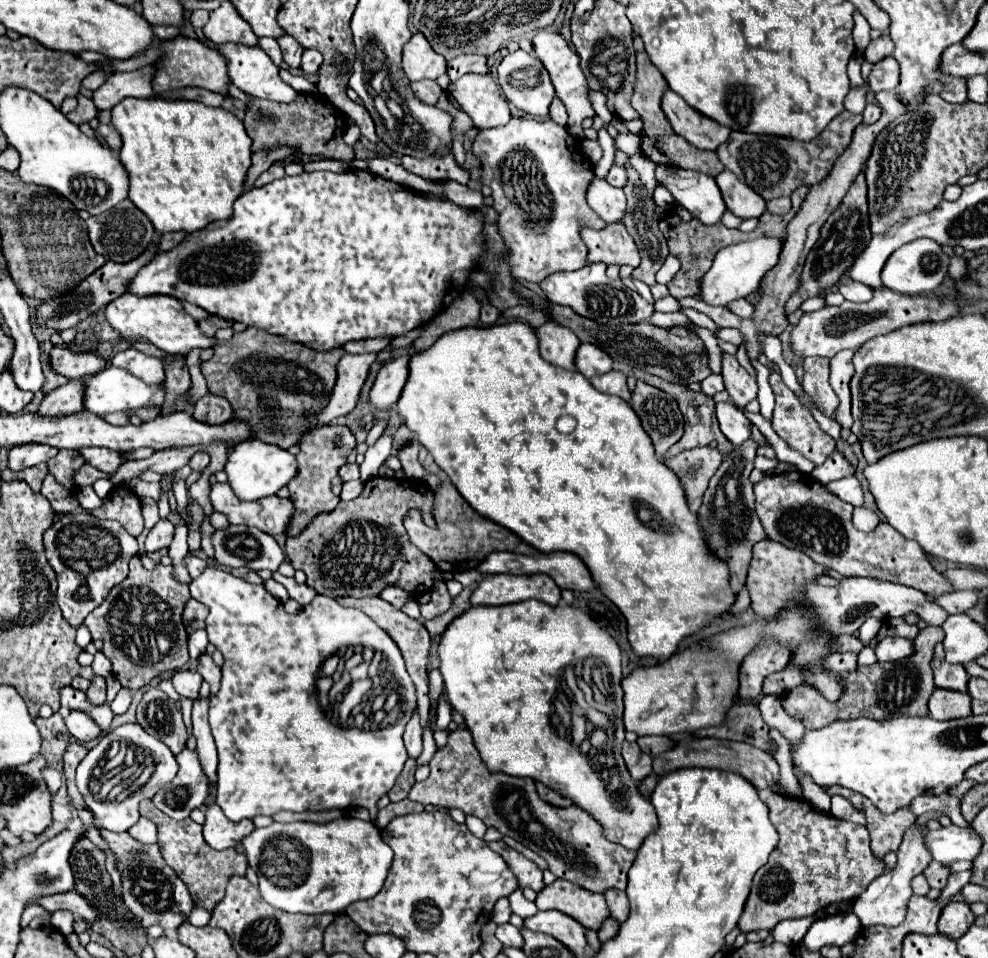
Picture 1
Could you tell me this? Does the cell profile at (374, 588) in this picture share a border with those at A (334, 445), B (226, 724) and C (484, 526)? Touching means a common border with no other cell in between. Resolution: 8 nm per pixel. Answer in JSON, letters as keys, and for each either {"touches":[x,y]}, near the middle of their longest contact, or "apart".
{"A":{"touches":[313,520]},"B":{"touches":[327,596]},"C":{"touches":[414,543]}}

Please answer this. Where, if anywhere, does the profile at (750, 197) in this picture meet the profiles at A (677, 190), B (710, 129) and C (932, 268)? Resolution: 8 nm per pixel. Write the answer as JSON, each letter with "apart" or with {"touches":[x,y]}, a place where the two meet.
{"A":{"touches":[721,193]},"B":"apart","C":"apart"}

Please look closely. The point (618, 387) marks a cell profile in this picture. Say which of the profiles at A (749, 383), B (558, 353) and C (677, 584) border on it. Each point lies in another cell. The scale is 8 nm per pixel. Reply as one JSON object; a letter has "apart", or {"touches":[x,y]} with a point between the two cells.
{"A":"apart","B":"apart","C":{"touches":[606,393]}}

